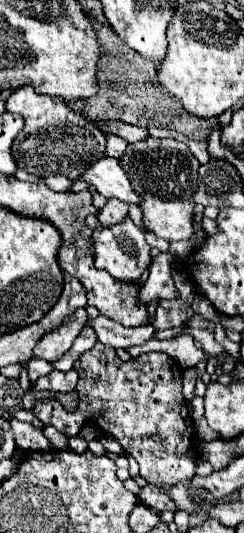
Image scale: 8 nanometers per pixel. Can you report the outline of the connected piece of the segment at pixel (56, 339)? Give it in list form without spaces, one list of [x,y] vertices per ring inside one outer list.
[[[85,308],[75,310],[75,314],[57,330],[49,330],[41,342],[35,348],[35,358],[43,358],[47,362],[53,362],[61,358],[75,342],[75,338],[81,334],[81,330],[87,326],[87,312]]]

